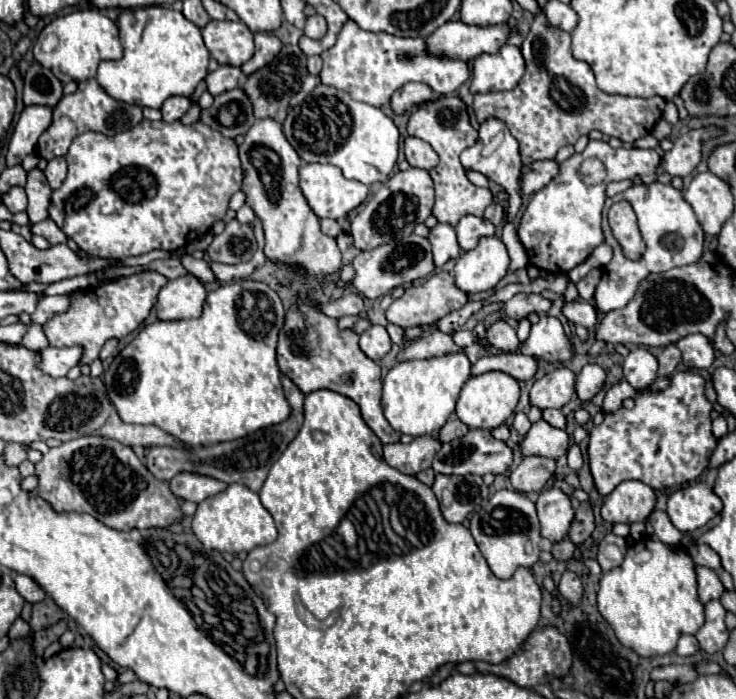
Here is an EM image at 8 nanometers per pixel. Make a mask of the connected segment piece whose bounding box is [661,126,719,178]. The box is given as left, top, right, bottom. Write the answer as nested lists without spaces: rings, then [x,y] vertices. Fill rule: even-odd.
[[[709,126],[709,128],[699,128],[699,130],[691,130],[679,138],[675,138],[673,142],[673,150],[665,152],[661,166],[665,172],[669,172],[671,176],[681,176],[685,178],[687,174],[691,174],[695,170],[695,166],[701,160],[701,140],[705,136],[717,136],[719,130]]]

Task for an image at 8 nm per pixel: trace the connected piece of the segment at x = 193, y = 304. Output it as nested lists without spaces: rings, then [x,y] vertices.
[[[181,276],[171,280],[165,288],[161,288],[157,296],[157,320],[187,320],[199,318],[201,306],[205,302],[205,286],[195,276]]]

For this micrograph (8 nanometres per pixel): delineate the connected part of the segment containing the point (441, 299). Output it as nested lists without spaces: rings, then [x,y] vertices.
[[[437,272],[431,278],[427,278],[425,282],[409,286],[401,298],[393,300],[393,304],[387,308],[387,320],[397,326],[403,326],[403,328],[431,324],[431,322],[437,322],[439,318],[451,314],[453,310],[463,308],[465,304],[467,304],[467,294],[457,290],[457,286],[453,286],[453,276],[447,272]]]

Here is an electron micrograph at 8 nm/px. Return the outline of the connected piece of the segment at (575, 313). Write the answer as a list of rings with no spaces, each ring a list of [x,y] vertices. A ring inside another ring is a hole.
[[[573,300],[573,302],[565,302],[563,306],[563,314],[567,316],[569,322],[573,324],[581,324],[587,330],[593,330],[597,324],[597,310],[595,306],[591,306],[585,300]]]

